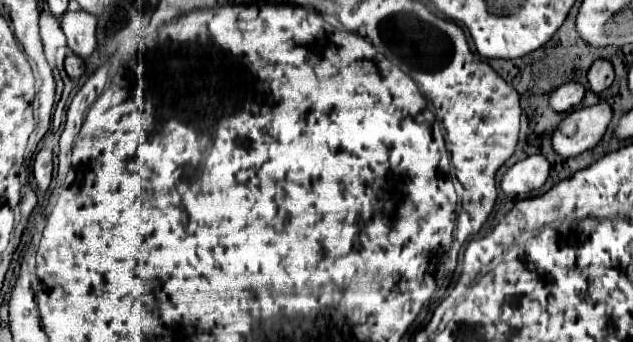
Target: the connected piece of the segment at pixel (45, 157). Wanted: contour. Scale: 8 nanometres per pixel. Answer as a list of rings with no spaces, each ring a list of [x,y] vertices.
[[[43,147],[33,163],[33,177],[37,181],[37,187],[41,193],[45,193],[49,189],[51,183],[51,173],[53,173],[53,153],[51,149]]]

